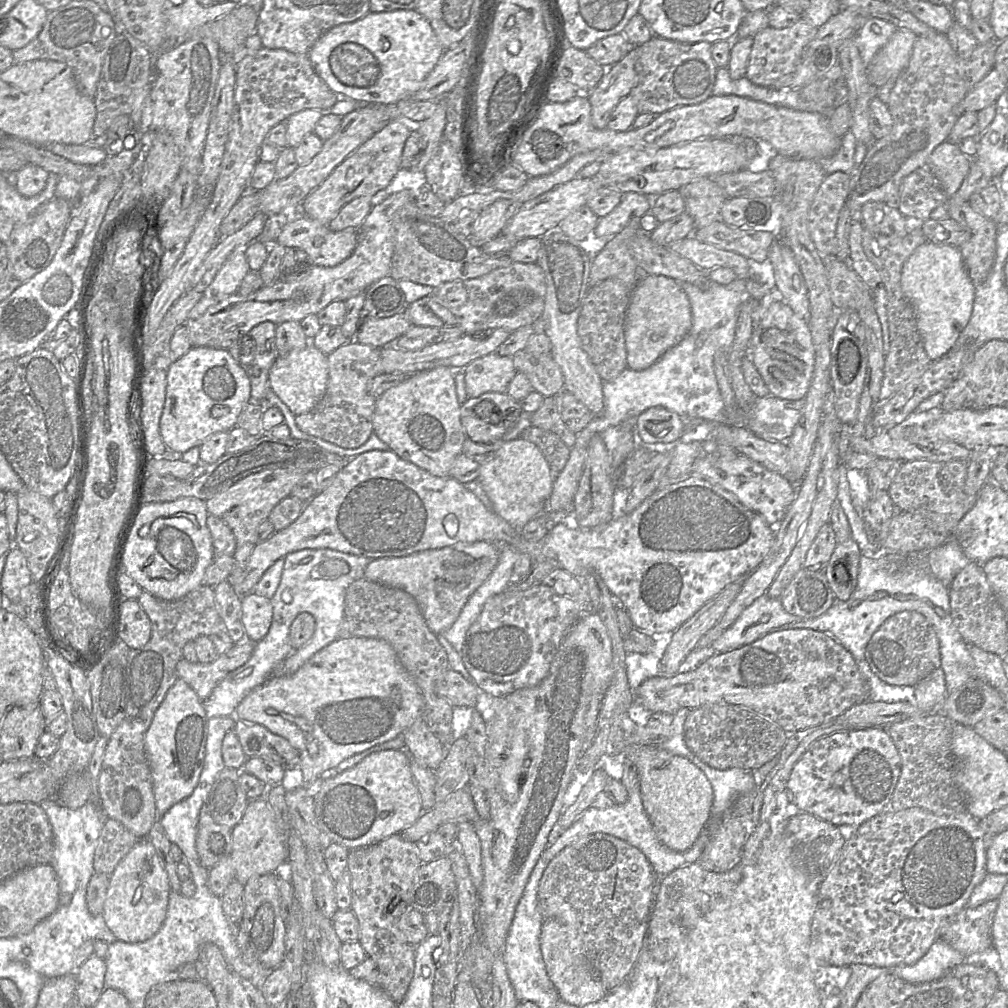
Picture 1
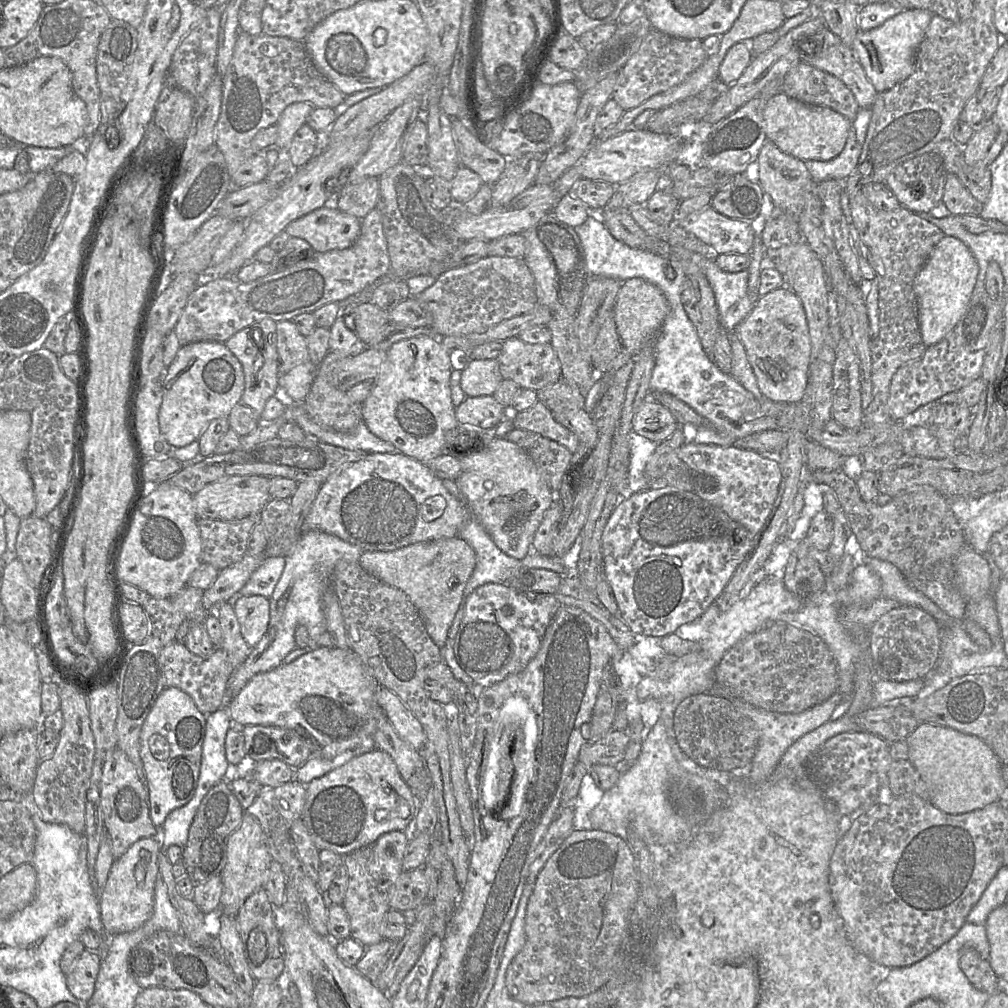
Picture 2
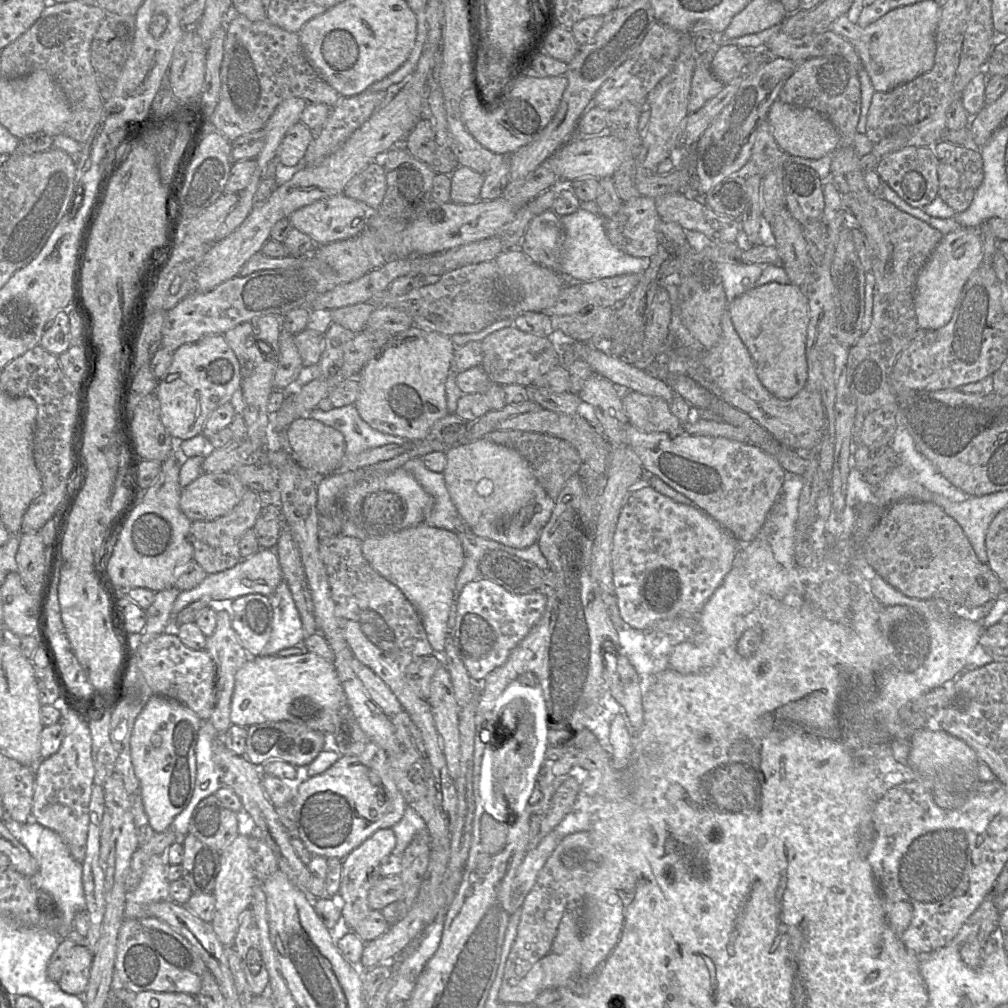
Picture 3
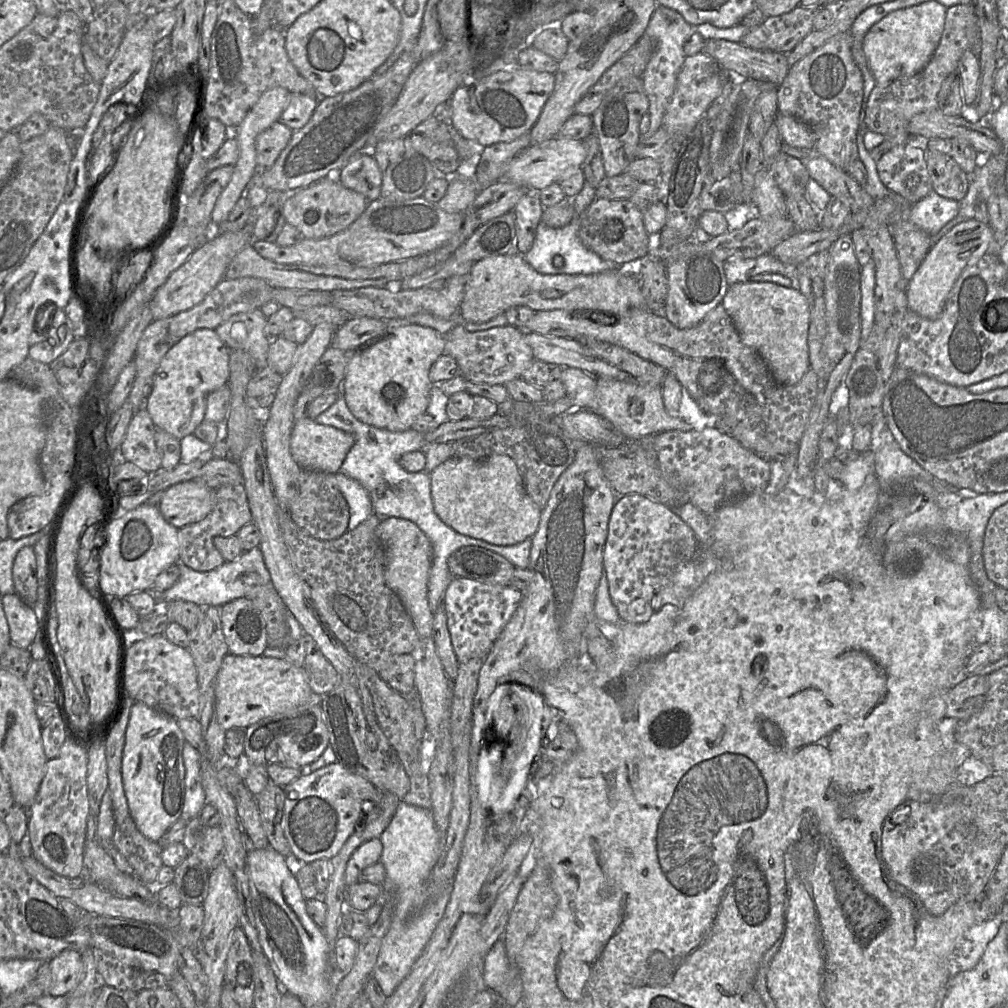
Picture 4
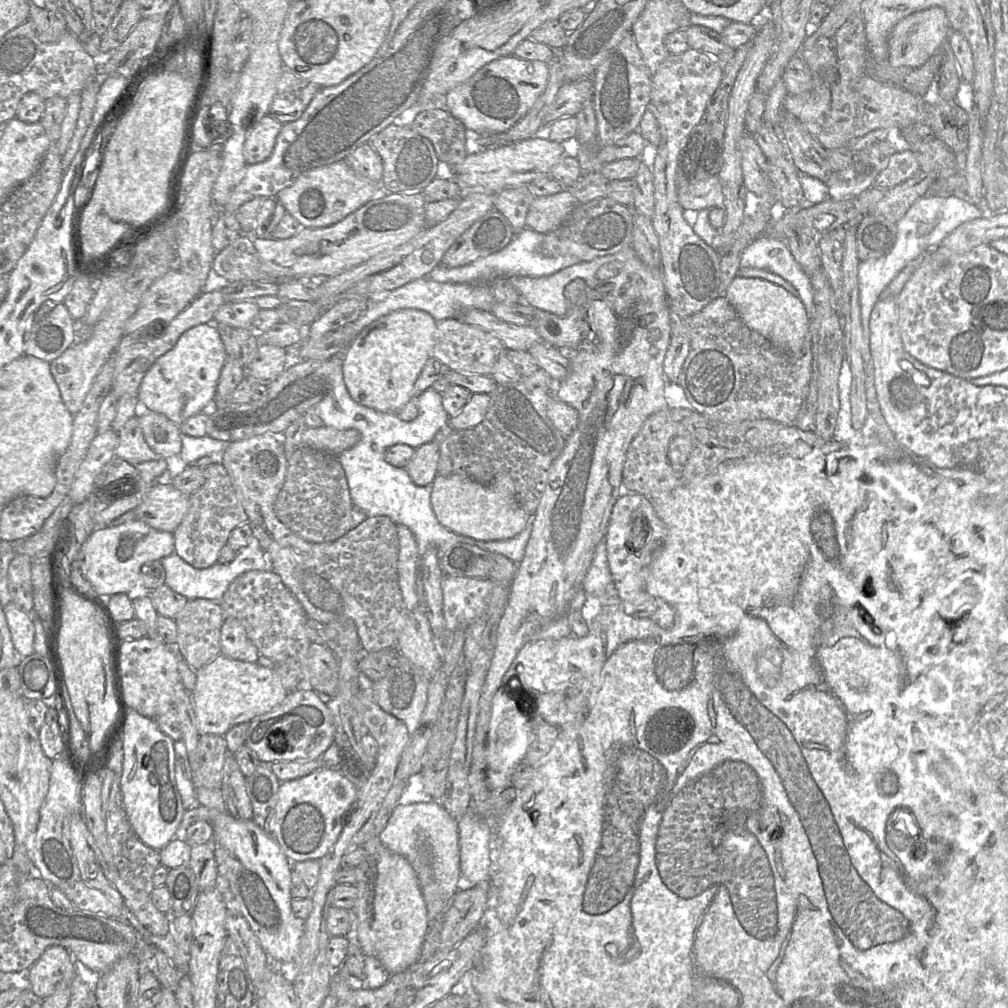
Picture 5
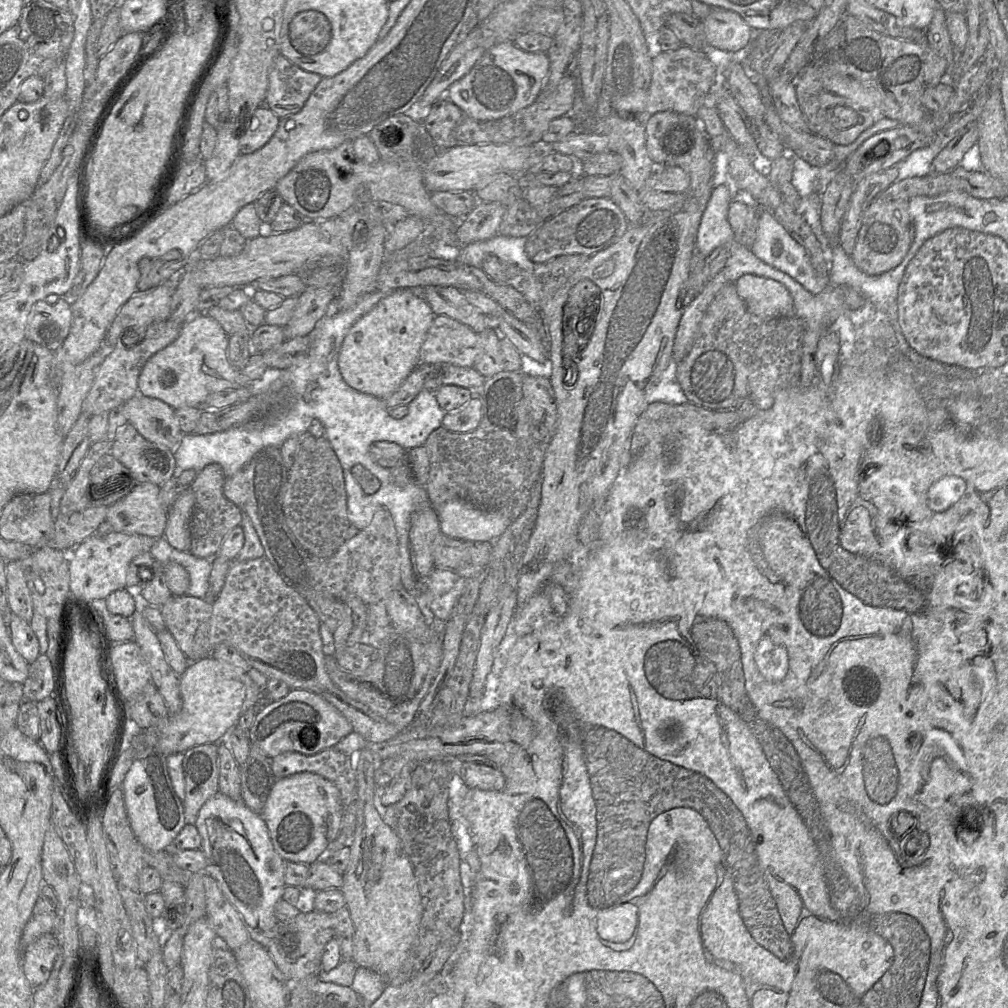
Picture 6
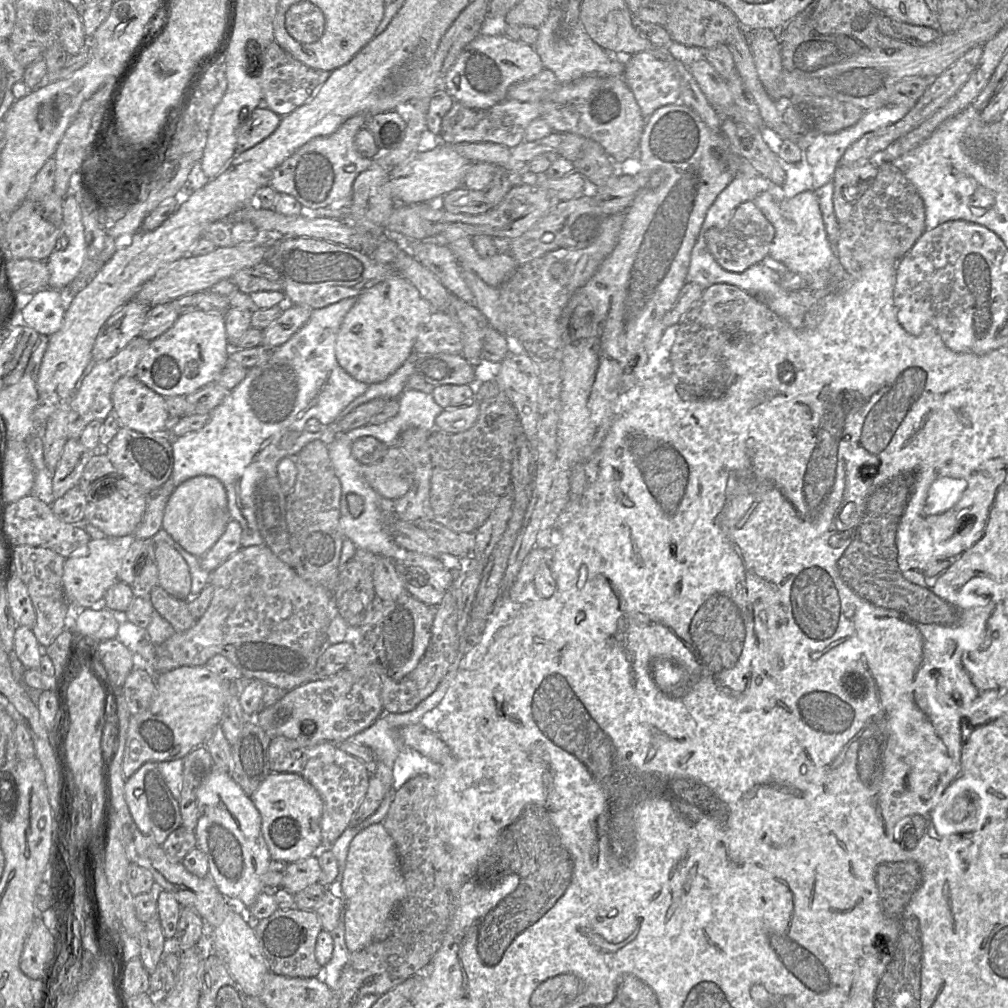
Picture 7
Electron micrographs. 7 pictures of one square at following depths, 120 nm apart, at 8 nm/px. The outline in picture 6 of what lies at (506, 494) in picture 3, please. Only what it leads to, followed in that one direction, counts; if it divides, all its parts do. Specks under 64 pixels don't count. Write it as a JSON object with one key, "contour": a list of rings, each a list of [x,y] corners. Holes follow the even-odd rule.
{"contour":[[[458,499],[447,501],[436,512],[441,533],[464,541],[493,543],[512,523],[510,518],[501,513],[486,511]]]}

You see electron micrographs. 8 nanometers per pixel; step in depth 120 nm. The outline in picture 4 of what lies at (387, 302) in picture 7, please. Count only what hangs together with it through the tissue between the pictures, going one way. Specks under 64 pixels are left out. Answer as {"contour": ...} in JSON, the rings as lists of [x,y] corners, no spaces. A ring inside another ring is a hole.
{"contour":[[[418,324],[388,328],[384,334],[375,337],[356,350],[351,357],[342,384],[346,404],[351,413],[363,423],[389,431],[411,429],[416,418],[424,413],[429,403],[433,386],[429,371],[433,363],[444,354],[445,339],[435,329]]]}

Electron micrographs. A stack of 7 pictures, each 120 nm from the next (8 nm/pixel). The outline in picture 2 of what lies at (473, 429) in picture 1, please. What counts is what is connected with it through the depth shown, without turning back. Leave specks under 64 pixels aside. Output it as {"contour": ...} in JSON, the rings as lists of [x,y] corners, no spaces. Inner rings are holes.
{"contour":[[[467,396],[455,409],[457,422],[493,431],[505,418],[505,408],[491,396]]]}

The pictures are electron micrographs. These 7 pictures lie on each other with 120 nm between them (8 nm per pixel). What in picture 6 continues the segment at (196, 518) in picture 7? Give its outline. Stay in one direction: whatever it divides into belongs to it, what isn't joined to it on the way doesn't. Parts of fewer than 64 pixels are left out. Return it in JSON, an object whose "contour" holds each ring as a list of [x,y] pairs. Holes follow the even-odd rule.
{"contour":[[[186,488],[170,506],[167,512],[167,522],[164,538],[176,550],[189,552],[191,538],[189,522],[195,501],[193,491]]]}

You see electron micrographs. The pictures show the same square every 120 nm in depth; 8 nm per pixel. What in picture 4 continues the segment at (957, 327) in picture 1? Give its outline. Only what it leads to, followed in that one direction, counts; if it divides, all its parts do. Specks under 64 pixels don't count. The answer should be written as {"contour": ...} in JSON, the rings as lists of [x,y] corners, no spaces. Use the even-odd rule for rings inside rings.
{"contour":[[[971,219],[954,226],[927,256],[909,280],[906,288],[908,308],[927,319],[937,319],[943,312],[946,299],[962,271],[994,248],[994,233],[989,224]]]}

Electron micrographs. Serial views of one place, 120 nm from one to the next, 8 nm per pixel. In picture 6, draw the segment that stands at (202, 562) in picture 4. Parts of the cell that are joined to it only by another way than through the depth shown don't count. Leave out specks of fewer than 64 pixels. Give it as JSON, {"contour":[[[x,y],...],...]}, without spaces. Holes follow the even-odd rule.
{"contour":[[[213,463],[205,466],[197,473],[190,485],[195,501],[189,522],[191,546],[189,553],[198,558],[212,559],[221,547],[227,534],[242,521],[241,510],[223,493],[225,474],[219,464]]]}

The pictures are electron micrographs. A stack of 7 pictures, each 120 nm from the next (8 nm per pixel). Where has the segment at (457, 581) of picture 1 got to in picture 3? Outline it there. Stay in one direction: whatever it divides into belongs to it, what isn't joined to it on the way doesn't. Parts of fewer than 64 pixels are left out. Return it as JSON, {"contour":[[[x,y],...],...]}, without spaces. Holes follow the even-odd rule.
{"contour":[[[422,523],[385,536],[367,536],[362,541],[361,550],[371,568],[398,587],[412,604],[422,621],[434,654],[442,654],[447,638],[448,618],[452,603],[455,601],[456,580],[465,562],[463,546],[457,535]]]}

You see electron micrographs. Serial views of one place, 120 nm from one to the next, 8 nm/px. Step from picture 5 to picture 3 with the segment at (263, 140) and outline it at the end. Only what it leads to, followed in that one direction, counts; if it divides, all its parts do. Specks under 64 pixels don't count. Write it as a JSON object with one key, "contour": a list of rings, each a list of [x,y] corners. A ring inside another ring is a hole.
{"contour":[[[298,122],[285,134],[276,154],[281,166],[298,167],[303,161],[307,148],[314,138],[315,132]]]}

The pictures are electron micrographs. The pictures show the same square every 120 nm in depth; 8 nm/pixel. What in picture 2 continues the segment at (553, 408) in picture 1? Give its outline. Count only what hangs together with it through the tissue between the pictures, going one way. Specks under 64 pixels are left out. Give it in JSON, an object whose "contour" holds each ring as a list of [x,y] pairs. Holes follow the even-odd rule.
{"contour":[[[539,400],[530,408],[514,413],[512,422],[515,429],[538,433],[563,445],[572,454],[578,449],[579,441],[577,436],[557,423],[552,417],[551,411]]]}

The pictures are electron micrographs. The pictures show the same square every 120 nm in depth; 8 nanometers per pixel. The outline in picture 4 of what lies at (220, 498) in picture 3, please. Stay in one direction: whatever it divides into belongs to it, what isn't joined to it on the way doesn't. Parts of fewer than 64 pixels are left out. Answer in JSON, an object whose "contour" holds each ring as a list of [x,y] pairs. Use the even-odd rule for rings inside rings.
{"contour":[[[191,479],[167,488],[160,496],[158,509],[164,520],[171,526],[181,529],[203,520],[214,507],[214,491],[202,479]]]}

